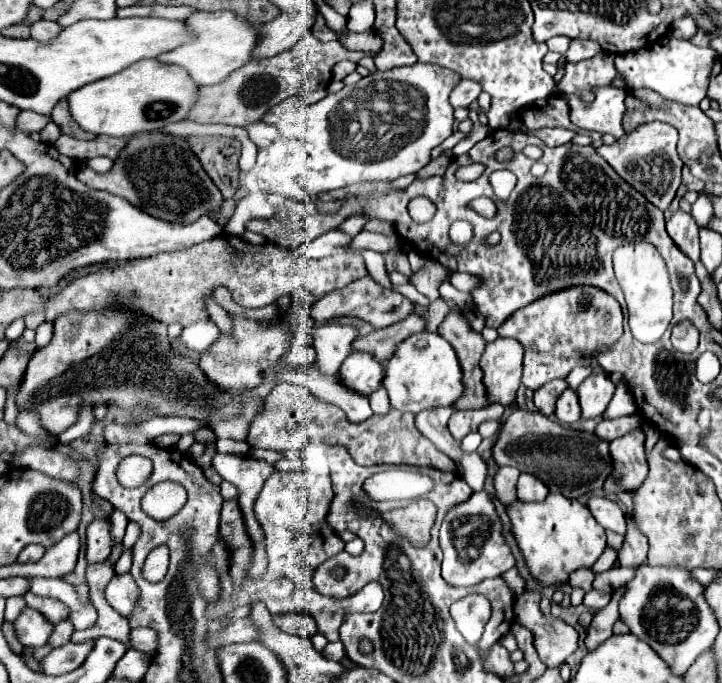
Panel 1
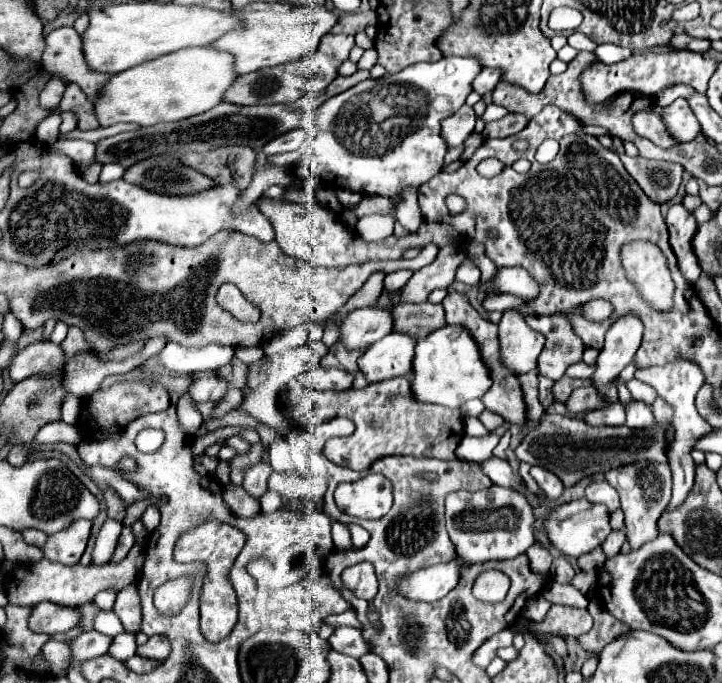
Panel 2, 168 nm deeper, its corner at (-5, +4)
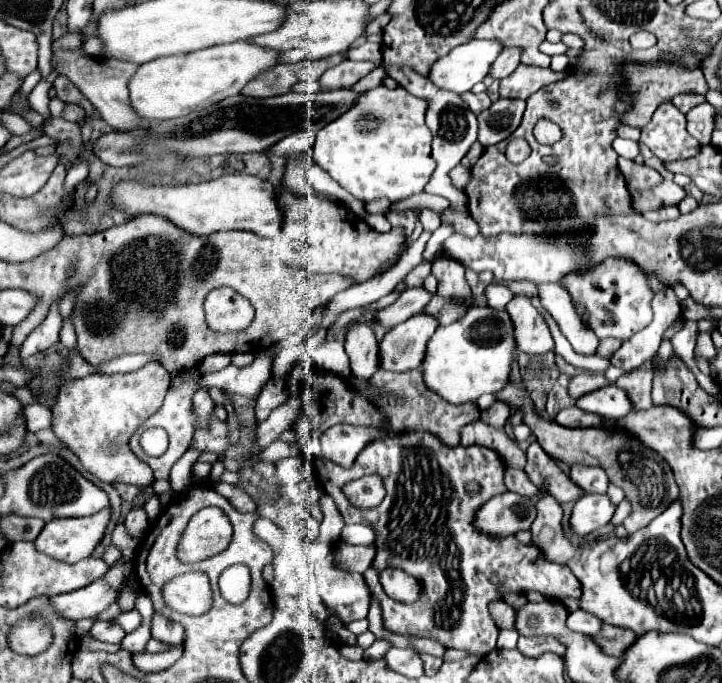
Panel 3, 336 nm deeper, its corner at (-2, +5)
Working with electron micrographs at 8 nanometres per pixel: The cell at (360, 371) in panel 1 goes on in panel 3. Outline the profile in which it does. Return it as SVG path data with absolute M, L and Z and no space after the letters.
M416 314L410 320L390 328L380 342L380 368L406 372L418 368L426 354L426 342L436 332L438 322L426 314Z

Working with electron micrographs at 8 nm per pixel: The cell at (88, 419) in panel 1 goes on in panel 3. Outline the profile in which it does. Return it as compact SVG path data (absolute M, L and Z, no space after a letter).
M70 318L64 320L62 332L60 332L60 342L62 342L62 346L64 346L68 352L76 350L76 334L74 334L74 326L72 326Z

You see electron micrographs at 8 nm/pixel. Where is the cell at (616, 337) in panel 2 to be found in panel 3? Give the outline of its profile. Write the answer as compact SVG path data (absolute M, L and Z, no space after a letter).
M606 258L594 268L594 272L586 272L582 276L570 274L562 284L566 284L574 304L586 306L590 312L590 326L598 338L618 338L628 342L652 320L652 292L646 284L644 272L626 258Z

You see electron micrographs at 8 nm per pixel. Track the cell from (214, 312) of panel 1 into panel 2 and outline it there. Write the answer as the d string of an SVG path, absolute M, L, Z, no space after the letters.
M235 347L235 357L241 359L243 363L251 365L251 363L257 363L263 359L263 349L261 347Z

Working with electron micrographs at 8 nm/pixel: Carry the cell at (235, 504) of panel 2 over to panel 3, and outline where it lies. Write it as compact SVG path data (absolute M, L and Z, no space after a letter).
M218 482L218 484L214 486L214 490L216 490L218 494L222 494L238 512L256 512L256 502L254 502L240 486Z

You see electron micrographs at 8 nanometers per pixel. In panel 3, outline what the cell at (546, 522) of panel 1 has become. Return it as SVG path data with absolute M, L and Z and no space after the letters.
M584 494L576 504L570 516L570 526L578 536L586 536L602 526L606 526L614 514L614 506L608 496L592 496Z

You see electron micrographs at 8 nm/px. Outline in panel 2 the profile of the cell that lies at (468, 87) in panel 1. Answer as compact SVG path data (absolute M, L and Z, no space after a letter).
M483 69L473 81L473 91L477 91L479 95L491 93L499 81L501 81L501 71L499 69Z

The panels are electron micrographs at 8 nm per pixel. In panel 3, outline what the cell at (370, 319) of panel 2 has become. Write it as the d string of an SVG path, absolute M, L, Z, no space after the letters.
M422 286L420 288L406 288L394 304L390 304L374 314L374 322L378 322L384 328L392 328L392 326L412 318L414 314L418 314L424 308L424 304L428 304L430 298L432 296Z

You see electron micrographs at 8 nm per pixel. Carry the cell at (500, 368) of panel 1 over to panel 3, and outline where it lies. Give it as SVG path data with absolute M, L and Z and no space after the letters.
M518 294L514 296L506 312L510 314L510 320L514 324L514 340L516 340L516 350L520 354L528 356L538 356L554 350L554 340L552 334L542 320L540 312L530 304L528 296Z

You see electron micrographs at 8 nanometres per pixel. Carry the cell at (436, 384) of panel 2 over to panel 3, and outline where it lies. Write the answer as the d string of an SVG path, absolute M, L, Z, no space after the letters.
M468 308L466 316L450 326L440 326L428 342L422 362L422 376L428 390L442 396L448 404L476 402L482 394L500 392L510 378L510 360L514 356L512 324L506 310Z

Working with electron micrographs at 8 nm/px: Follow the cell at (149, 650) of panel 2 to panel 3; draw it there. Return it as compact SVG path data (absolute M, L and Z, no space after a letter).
M156 614L152 618L152 638L168 646L178 646L182 644L182 626Z

